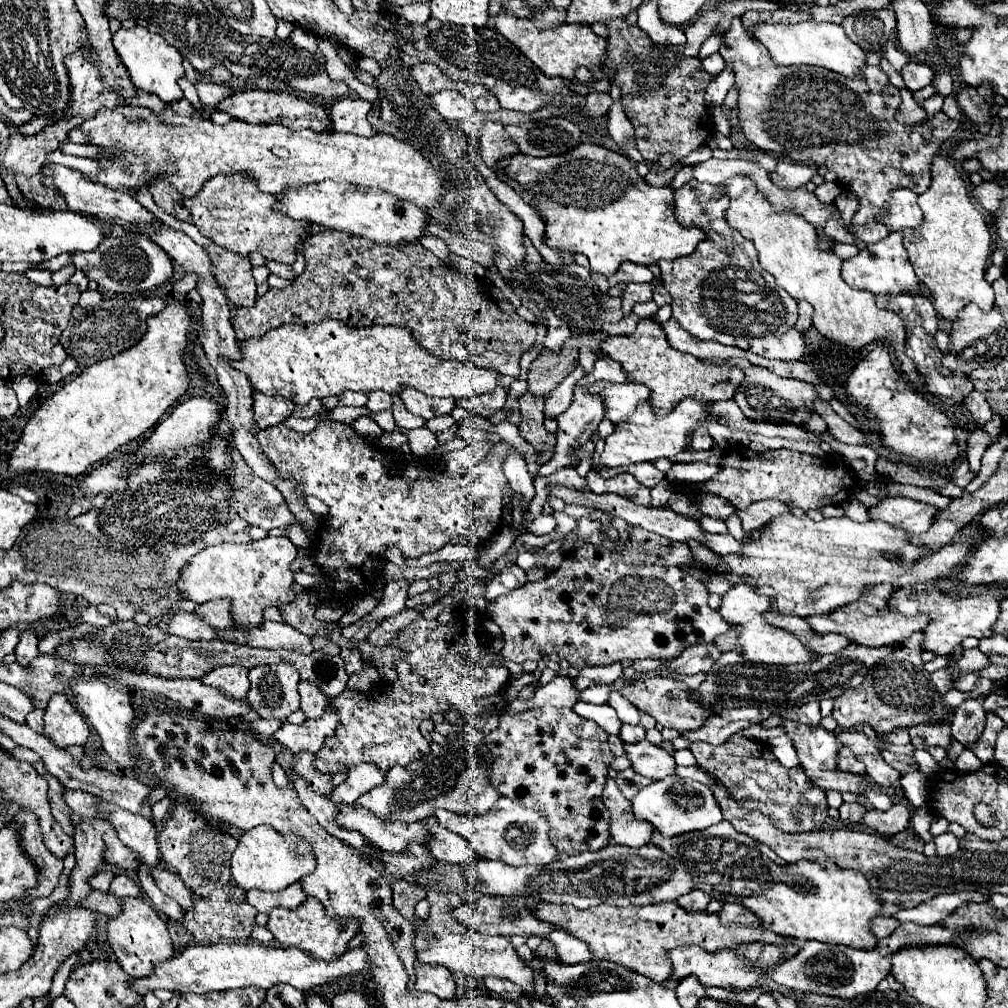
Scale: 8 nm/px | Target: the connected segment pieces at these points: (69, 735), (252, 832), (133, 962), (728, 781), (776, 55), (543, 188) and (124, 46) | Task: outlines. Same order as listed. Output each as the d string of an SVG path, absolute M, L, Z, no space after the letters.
M65 693L53 695L53 699L45 709L43 719L47 737L63 749L69 745L83 745L91 735L89 725L85 723L81 713L71 705Z
M259 825L249 829L241 839L231 857L231 869L235 881L245 889L261 889L261 891L281 891L291 883L297 883L301 877L311 875L315 871L315 855L311 845L297 835L283 835L271 827Z
M143 897L121 899L121 915L109 919L107 923L107 941L121 969L129 977L147 977L153 973L155 963L173 957L173 943L167 927Z
M735 733L723 745L715 747L697 741L691 743L689 749L693 751L697 765L711 773L719 783L723 783L739 805L761 811L777 829L785 833L807 833L821 829L821 825L825 823L829 809L825 801L825 791L821 787L815 787L815 783L807 779L807 773L801 765L793 769L783 767L775 759L767 743L745 739L743 735Z
M803 21L797 25L759 23L755 27L755 37L769 49L777 65L815 65L831 69L849 79L859 75L861 67L867 65L865 51L847 37L841 25L835 23L815 23L815 21Z
M579 143L567 155L551 155L551 157L527 157L527 155L511 155L503 157L495 169L501 169L509 179L517 181L523 189L533 191L533 205L537 215L545 223L545 245L565 253L581 253L589 259L591 271L601 275L613 275L623 261L633 261L641 265L653 265L661 259L673 261L677 257L691 255L699 241L705 239L705 233L697 227L683 227L675 219L673 191L669 187L651 187L637 173L635 163L627 157L605 149L593 143Z
M133 27L127 31L119 29L113 35L113 45L115 45L123 65L127 67L135 87L143 89L145 93L155 93L165 103L173 103L173 101L179 101L183 97L181 89L179 89L179 79L185 75L183 65L181 65L183 57L163 37L147 31L145 27Z

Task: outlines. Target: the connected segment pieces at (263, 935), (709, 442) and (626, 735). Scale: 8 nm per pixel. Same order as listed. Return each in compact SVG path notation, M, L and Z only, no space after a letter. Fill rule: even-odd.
M255 925L255 927L253 927L253 933L251 933L251 939L253 939L253 941L259 941L259 943L263 943L263 945L269 945L269 943L273 941L273 935L271 935L271 931L269 931L267 927Z
M699 427L699 431L695 431L693 441L691 441L691 447L695 451L705 451L705 449L711 449L713 447L713 439L711 439L707 427Z
M623 725L621 729L621 739L625 743L635 743L641 741L645 737L645 729L643 727L631 727L631 725Z

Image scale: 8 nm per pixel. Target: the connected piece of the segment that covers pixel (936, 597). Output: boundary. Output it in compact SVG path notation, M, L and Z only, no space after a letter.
M907 585L893 593L887 601L887 607L899 611L901 615L927 615L931 623L923 629L923 651L931 651L935 655L949 655L965 637L991 637L995 617L999 613L999 599L1003 597L997 585L989 585L983 595L973 595L965 599L957 599L951 595L943 595L937 591L921 591L921 585Z

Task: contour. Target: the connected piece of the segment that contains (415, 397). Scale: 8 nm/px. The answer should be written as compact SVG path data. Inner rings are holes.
M413 387L403 389L399 393L399 397L403 399L405 407L411 413L415 413L423 419L431 419L431 417L437 417L437 415L447 415L455 407L455 399L451 399L451 397L443 397L443 399L441 397L427 397L427 395L415 391Z

